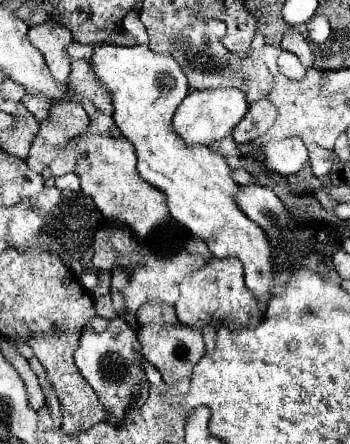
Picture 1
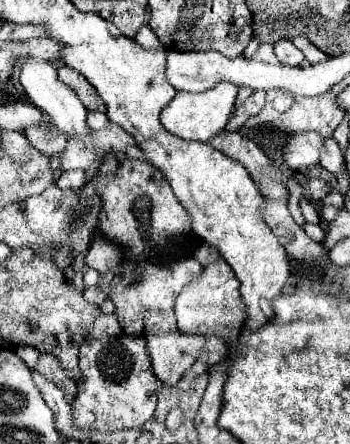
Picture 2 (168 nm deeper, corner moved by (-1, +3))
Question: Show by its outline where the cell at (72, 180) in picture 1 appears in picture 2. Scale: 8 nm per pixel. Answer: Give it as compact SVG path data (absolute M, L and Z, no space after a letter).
M63 171L57 185L61 189L79 189L85 185L85 171Z

